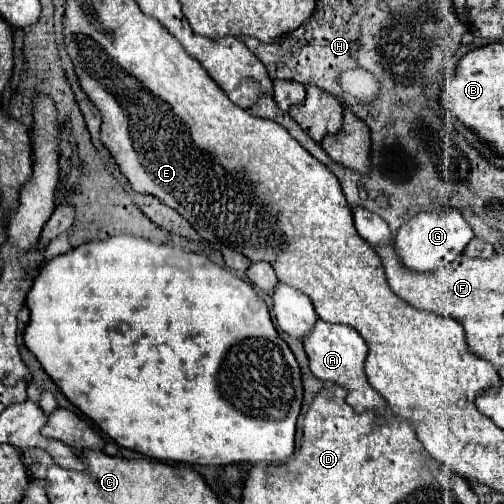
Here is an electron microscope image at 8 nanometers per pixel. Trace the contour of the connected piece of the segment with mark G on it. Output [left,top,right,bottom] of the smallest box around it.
[394,209,474,273]

